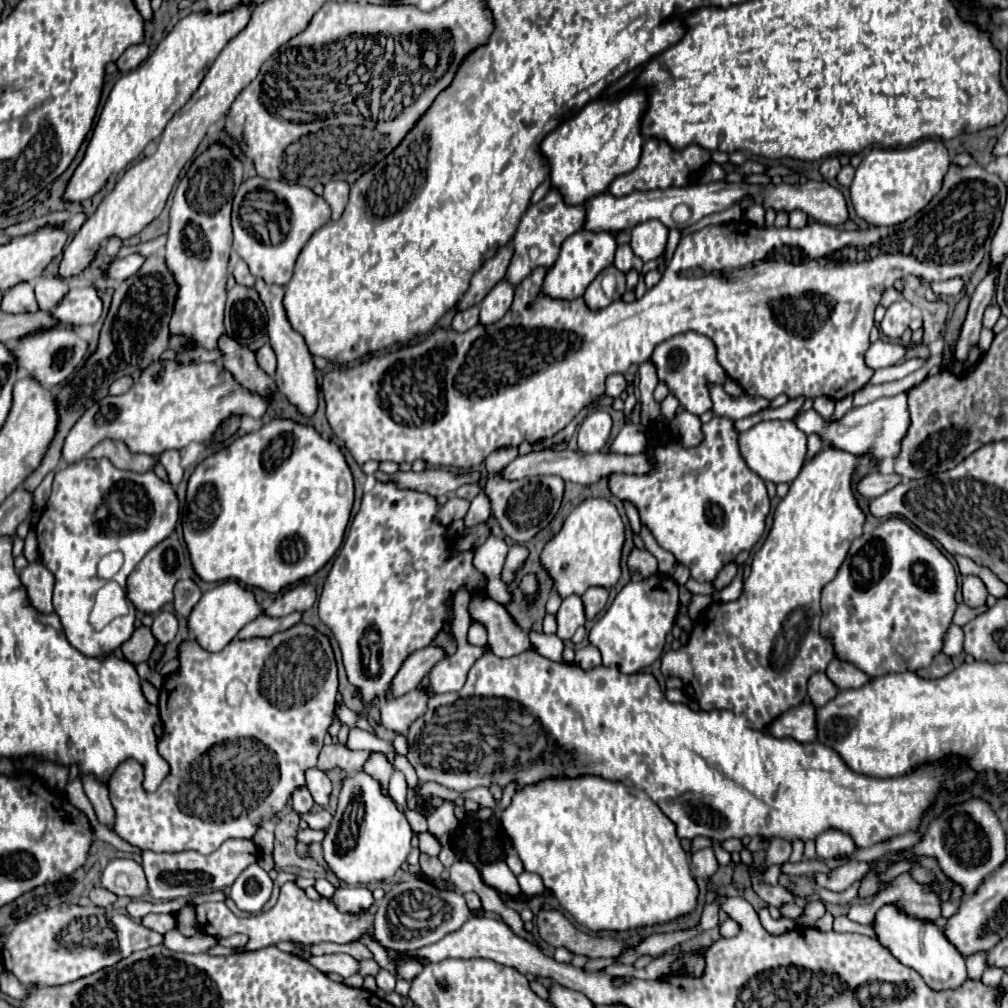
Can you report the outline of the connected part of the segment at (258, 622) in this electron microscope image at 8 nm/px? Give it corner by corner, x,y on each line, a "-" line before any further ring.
292,612
288,616
282,616
282,618
272,618
272,616
260,616
256,618
254,622
250,622
248,626
244,626
238,634
238,638
254,638
254,636
262,636
262,638
268,638
276,632
282,632
282,630
288,630
290,626
302,622
302,612

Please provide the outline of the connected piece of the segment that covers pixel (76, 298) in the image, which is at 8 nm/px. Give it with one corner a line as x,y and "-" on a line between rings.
96,286
72,288
66,298
54,310
54,316
62,324
74,326
90,326
102,314
102,298
98,296

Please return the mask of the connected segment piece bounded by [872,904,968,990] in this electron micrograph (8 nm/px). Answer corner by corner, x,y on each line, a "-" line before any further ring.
884,904
880,910
876,910
872,930
874,930
878,942
884,948
888,948
888,952
892,952
892,956
896,956
896,960
900,960
900,964
920,972
920,976
926,980
926,984
932,990
958,988
968,978
964,956
960,956
960,952
956,952
956,948
952,948
952,942
944,936
944,930
930,920
914,918
914,916
902,912
902,908
898,904

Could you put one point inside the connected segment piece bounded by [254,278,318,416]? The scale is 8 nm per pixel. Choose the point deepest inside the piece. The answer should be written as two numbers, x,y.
295,378

